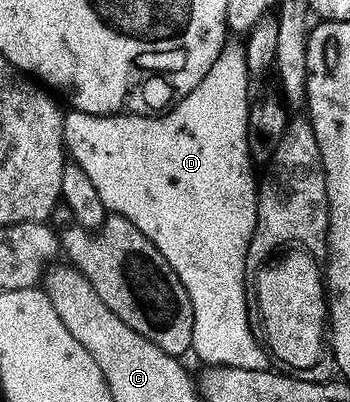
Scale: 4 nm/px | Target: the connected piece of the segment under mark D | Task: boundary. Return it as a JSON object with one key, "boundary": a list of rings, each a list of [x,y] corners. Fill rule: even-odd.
{"boundary":[[[228,41],[225,42],[224,47],[218,53],[214,65],[210,65],[210,73],[206,73],[206,77],[202,77],[202,81],[198,81],[198,85],[194,85],[194,89],[190,89],[190,93],[186,93],[186,97],[184,99],[179,99],[171,109],[163,113],[149,113],[146,115],[134,115],[131,113],[121,113],[118,115],[91,115],[90,113],[82,113],[75,109],[69,110],[64,116],[64,145],[67,154],[74,160],[76,166],[81,167],[82,170],[84,170],[86,177],[90,177],[94,189],[98,189],[98,197],[102,201],[105,212],[114,215],[123,215],[125,219],[128,219],[135,227],[137,227],[139,231],[155,245],[158,251],[162,253],[162,257],[166,257],[166,261],[172,267],[172,271],[182,281],[186,293],[190,293],[190,305],[194,309],[194,337],[192,338],[192,351],[194,352],[194,355],[197,355],[197,357],[201,359],[201,364],[209,367],[233,367],[234,369],[258,369],[259,371],[262,371],[269,366],[270,359],[266,354],[265,348],[262,346],[261,340],[258,338],[257,332],[254,330],[253,320],[252,323],[248,320],[248,295],[250,299],[250,291],[249,288],[248,291],[244,288],[244,275],[246,279],[246,256],[248,253],[248,246],[252,240],[252,234],[256,228],[256,201],[258,198],[258,178],[256,179],[255,173],[252,172],[252,170],[254,170],[254,164],[250,157],[250,149],[248,148],[248,109],[250,106],[250,94],[248,95],[248,89],[250,89],[250,82],[247,73],[247,53],[245,51],[245,44],[240,41],[239,43]]]}

